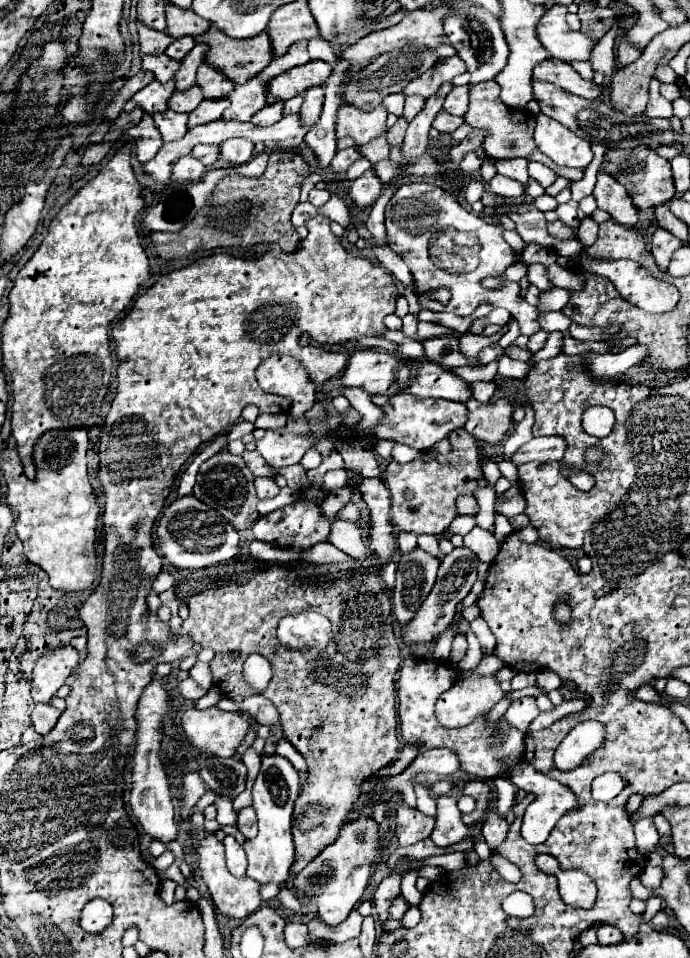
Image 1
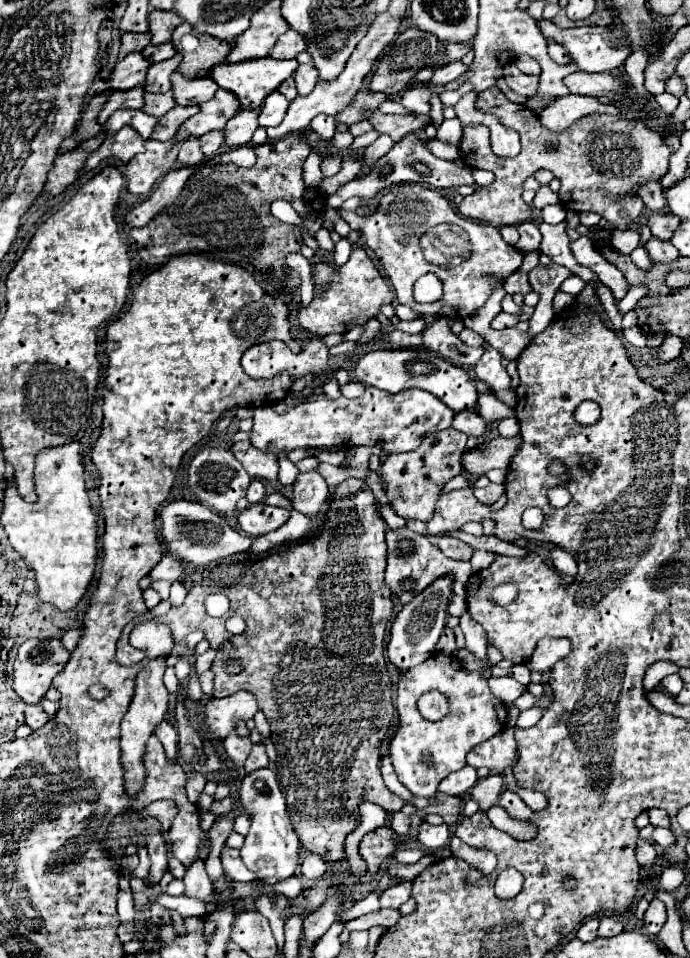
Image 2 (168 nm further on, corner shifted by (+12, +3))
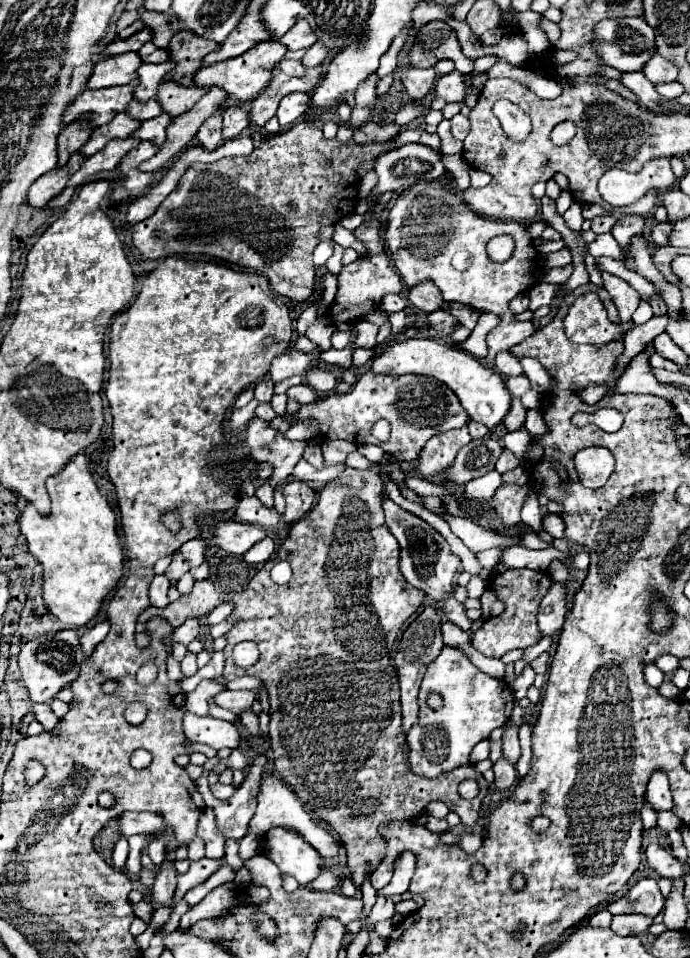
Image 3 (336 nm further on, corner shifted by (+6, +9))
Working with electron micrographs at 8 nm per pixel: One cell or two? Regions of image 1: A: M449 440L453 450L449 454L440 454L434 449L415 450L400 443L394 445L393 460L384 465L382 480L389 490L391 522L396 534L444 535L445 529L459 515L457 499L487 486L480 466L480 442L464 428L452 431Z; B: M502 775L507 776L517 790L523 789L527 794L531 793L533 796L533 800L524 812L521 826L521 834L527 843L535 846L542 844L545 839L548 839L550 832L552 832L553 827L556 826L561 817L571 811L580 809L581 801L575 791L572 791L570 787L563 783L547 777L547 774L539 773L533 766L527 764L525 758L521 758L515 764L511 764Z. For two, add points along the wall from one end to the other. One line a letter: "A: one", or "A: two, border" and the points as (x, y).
A: two, border (425, 451), (421, 456), (403, 463), (393, 460)
B: one

